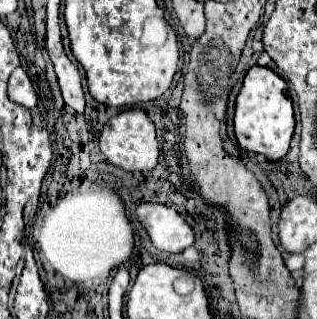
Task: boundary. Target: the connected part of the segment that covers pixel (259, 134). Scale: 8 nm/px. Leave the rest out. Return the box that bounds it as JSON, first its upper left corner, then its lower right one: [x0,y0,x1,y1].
[234,67,294,161]

